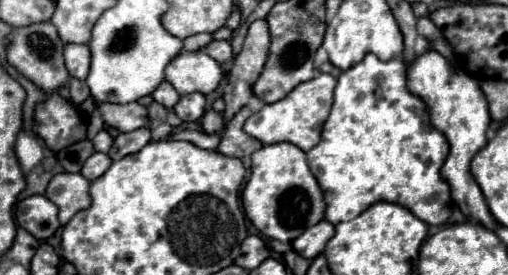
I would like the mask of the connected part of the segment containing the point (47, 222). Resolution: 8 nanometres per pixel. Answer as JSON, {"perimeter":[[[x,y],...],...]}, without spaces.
{"perimeter":[[[32,195],[16,205],[16,221],[36,239],[48,239],[60,227],[58,207],[44,195]]]}

